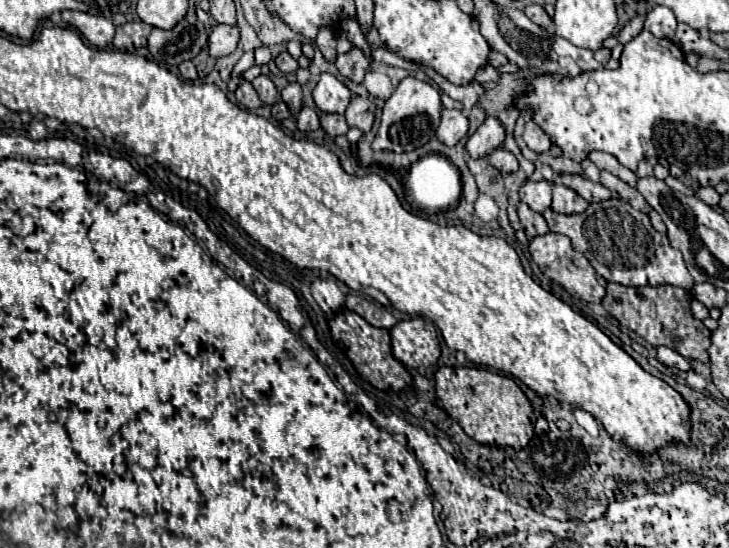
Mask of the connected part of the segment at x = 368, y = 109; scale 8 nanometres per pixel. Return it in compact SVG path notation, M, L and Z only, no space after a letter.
M353 97L347 111L345 111L345 117L347 117L349 127L357 127L363 133L367 133L373 125L373 119L375 119L375 105L371 99Z

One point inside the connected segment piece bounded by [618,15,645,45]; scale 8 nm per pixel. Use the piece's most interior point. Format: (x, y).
(634, 26)

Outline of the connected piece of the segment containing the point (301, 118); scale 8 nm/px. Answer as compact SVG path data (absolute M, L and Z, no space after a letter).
M303 107L297 115L297 129L299 131L317 131L319 129L319 115L311 107Z

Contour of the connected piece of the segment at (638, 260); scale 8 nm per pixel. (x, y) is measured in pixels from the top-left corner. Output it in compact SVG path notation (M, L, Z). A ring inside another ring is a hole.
M609 199L603 203L591 203L583 213L577 215L561 215L547 209L543 217L549 229L567 235L573 243L573 249L583 253L593 269L607 281L633 287L675 285L687 291L691 291L695 285L681 253L669 245L665 235L653 229L645 213L629 207L625 201Z

